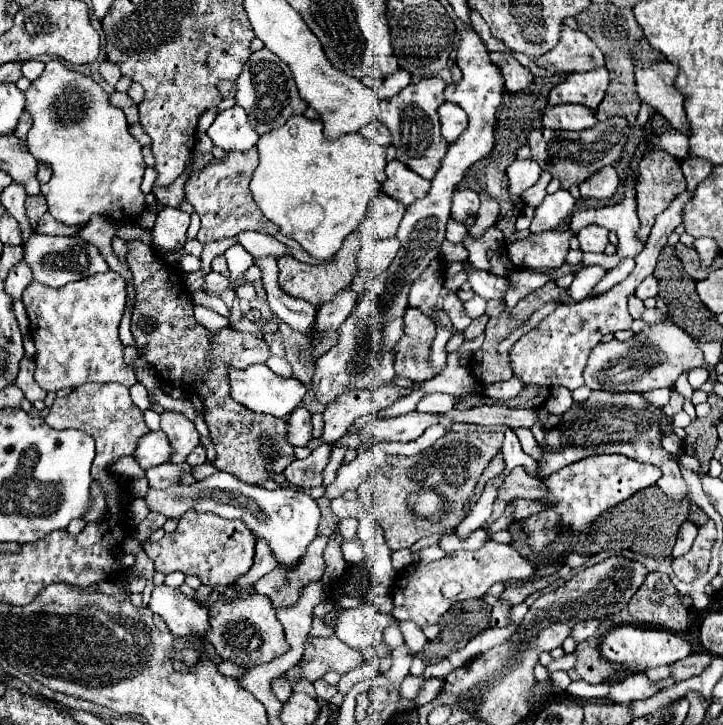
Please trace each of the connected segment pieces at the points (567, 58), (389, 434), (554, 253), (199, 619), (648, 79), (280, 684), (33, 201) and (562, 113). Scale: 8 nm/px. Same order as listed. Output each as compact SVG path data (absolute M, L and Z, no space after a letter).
M563 26L559 44L551 52L531 60L531 72L535 76L551 76L555 72L589 72L599 66L605 66L605 62L603 62L601 50L595 46L595 42L589 36L585 36L581 30L573 30L569 26Z
M415 410L403 416L375 420L359 432L359 438L363 446L375 444L375 437L376 441L409 442L417 440L425 432L425 428L433 424L443 424L445 428L449 428L453 422L455 418L451 418L451 414L423 414Z
M547 230L529 234L505 246L517 268L559 268L569 252L571 230Z
M165 584L155 586L149 600L149 610L161 616L161 620L167 624L173 636L203 636L209 630L207 610L199 606L195 600L189 600L179 590L169 588Z
M655 62L649 68L635 68L635 84L641 102L665 116L671 126L687 134L687 118L683 112L683 96L673 86L677 68L669 62Z
M281 676L281 678L275 678L275 680L271 680L271 690L273 690L273 694L283 702L283 700L287 700L289 696L291 696L291 684L289 684L289 680L285 678L285 676Z
M29 196L25 202L25 208L27 208L27 218L29 218L31 226L35 228L37 220L47 212L47 202L43 196Z
M547 106L543 112L543 126L553 130L583 130L597 124L595 112L579 106Z

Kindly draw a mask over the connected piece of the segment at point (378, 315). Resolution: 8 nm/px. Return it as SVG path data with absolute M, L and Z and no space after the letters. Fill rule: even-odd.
M463 24L457 40L457 66L461 68L463 78L461 82L447 84L445 100L459 104L467 112L469 124L459 140L453 142L443 156L441 168L431 180L431 192L407 206L397 232L401 248L393 264L367 284L365 296L359 298L355 310L339 328L337 344L315 362L313 388L321 404L333 402L345 390L345 386L377 388L395 376L393 346L403 334L403 312L407 308L409 286L415 276L419 276L429 266L429 262L439 256L441 242L445 240L445 224L451 218L451 196L457 184L465 178L467 170L475 162L489 158L495 148L495 112L505 94L503 74L499 72L499 66L491 62L487 46L483 40L479 40L479 34L473 32L469 24Z

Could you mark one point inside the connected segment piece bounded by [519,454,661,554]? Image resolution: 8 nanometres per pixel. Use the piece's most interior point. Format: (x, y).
(576, 496)

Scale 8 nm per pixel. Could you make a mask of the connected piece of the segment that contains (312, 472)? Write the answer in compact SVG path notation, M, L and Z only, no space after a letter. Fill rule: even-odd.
M321 444L311 452L309 458L305 460L295 460L287 470L285 478L289 484L299 486L299 488L315 488L323 486L323 470L331 458L331 446Z

